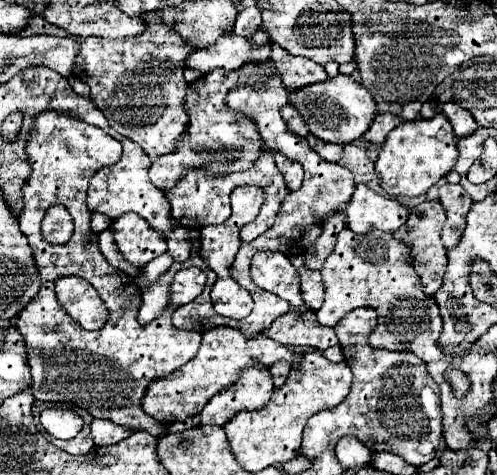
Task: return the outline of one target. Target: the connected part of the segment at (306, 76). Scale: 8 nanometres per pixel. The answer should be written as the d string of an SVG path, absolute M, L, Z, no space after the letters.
M271 43L271 59L277 65L277 71L283 75L283 85L291 91L297 87L303 87L307 83L325 81L327 73L321 65L313 63L307 57L295 57L291 53L285 53L277 43Z

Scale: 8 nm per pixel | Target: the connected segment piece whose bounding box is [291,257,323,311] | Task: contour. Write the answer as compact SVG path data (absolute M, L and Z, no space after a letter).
M293 257L293 265L301 273L301 293L311 311L317 311L323 303L323 283L321 283L321 273L307 269L303 265L303 257Z

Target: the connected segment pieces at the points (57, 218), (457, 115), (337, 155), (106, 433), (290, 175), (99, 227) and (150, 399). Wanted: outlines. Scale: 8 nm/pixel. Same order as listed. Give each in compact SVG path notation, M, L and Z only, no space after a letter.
M63 205L49 207L41 223L41 233L49 243L55 243L55 245L67 243L73 233L73 219L69 211Z
M445 103L443 105L443 113L451 121L453 131L455 131L457 137L467 137L479 127L477 121L473 119L473 115L467 109L463 109L463 107L455 105L455 103Z
M311 133L307 135L307 141L309 141L311 149L313 149L315 153L319 153L325 161L329 161L329 163L339 163L339 159L341 159L341 155L343 155L343 147L341 147L341 145L319 141L319 139L313 137Z
M93 419L91 423L91 437L95 445L111 445L115 441L123 441L123 437L129 437L131 429L119 429L119 425L111 421L99 421Z
M273 153L275 155L275 161L277 161L277 167L279 171L285 175L285 183L291 191L299 189L301 181L303 181L303 167L295 161L289 161L287 157L283 157L281 153Z
M93 213L93 217L91 217L91 229L95 233L105 231L109 227L109 223L111 223L111 219L107 215L103 215L103 213Z
M213 327L203 333L199 353L191 361L187 361L183 367L179 367L177 371L173 371L167 377L155 379L147 387L147 391L141 399L141 405L151 417L155 417L161 423L185 421L185 419L201 413L205 403L215 393L231 387L239 379L241 371L255 365L255 361L263 367L271 367L273 363L277 363L281 359L289 361L291 365L299 365L303 361L303 353L291 351L287 345L273 341L273 339L265 337L263 333L259 333L257 337L247 337L243 331L233 329L233 327Z

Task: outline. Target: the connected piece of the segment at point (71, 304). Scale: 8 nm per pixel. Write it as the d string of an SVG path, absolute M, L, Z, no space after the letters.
M59 277L55 281L55 295L59 305L86 330L103 327L109 312L97 291L81 277Z

